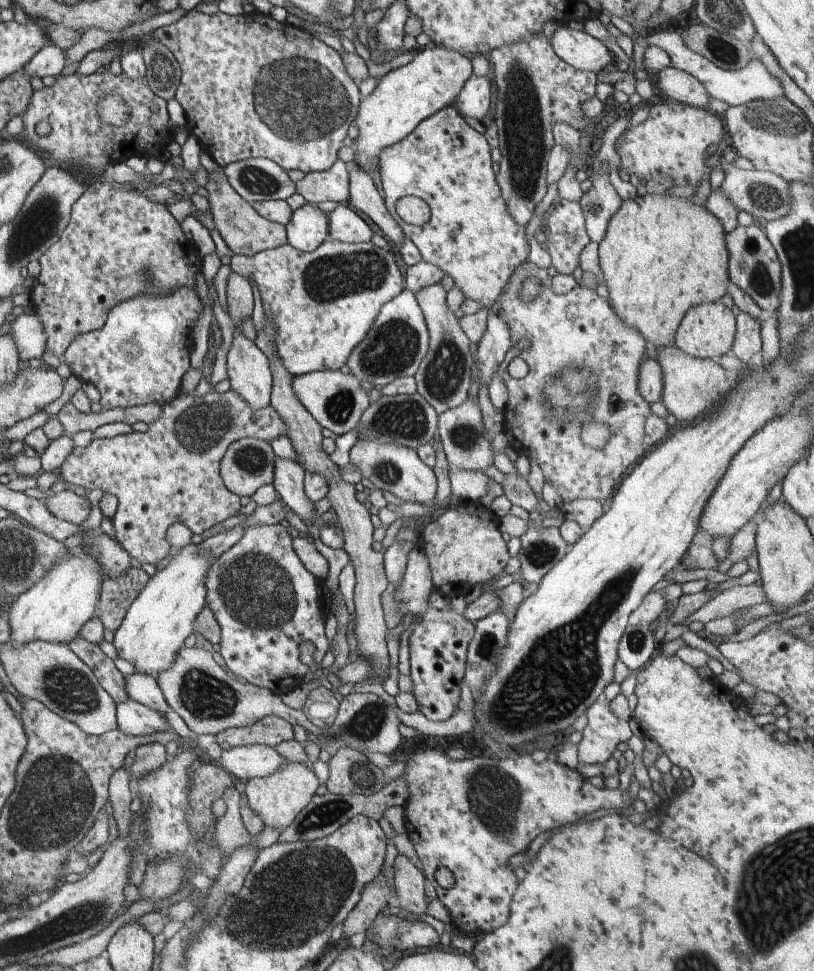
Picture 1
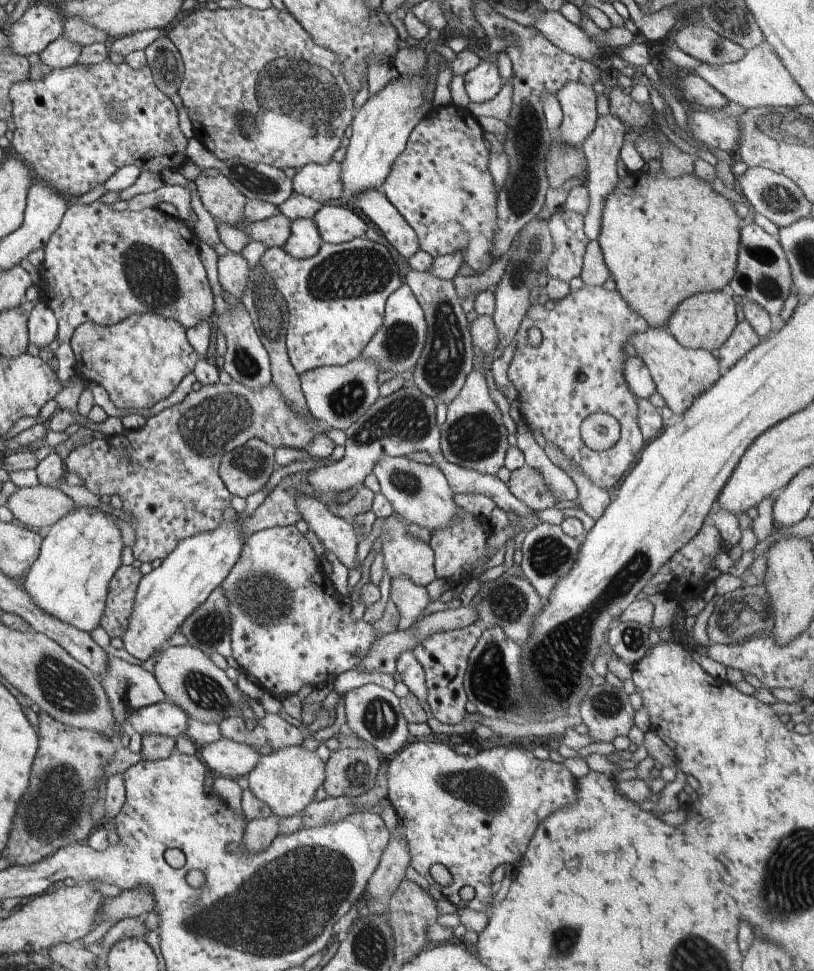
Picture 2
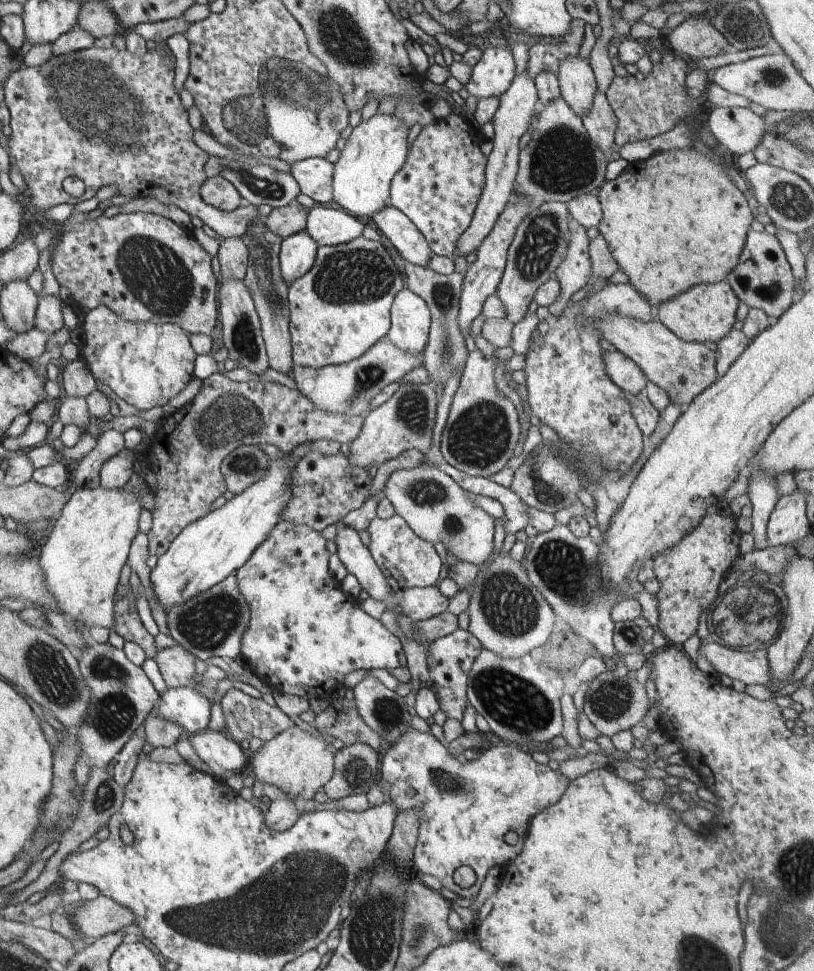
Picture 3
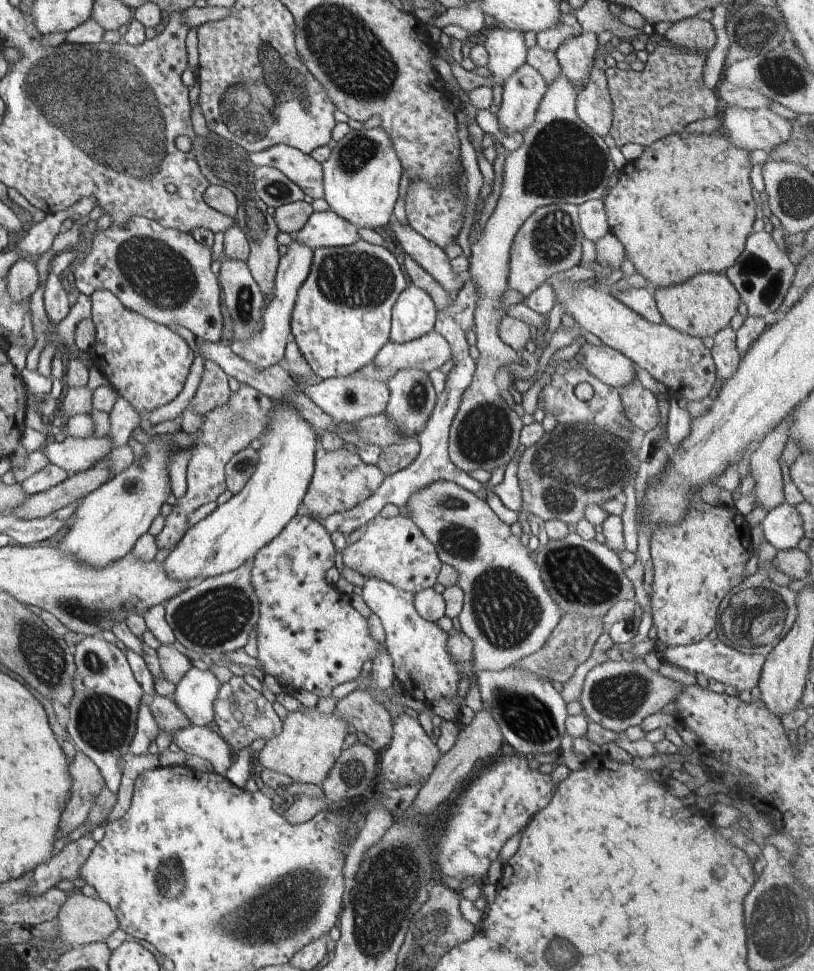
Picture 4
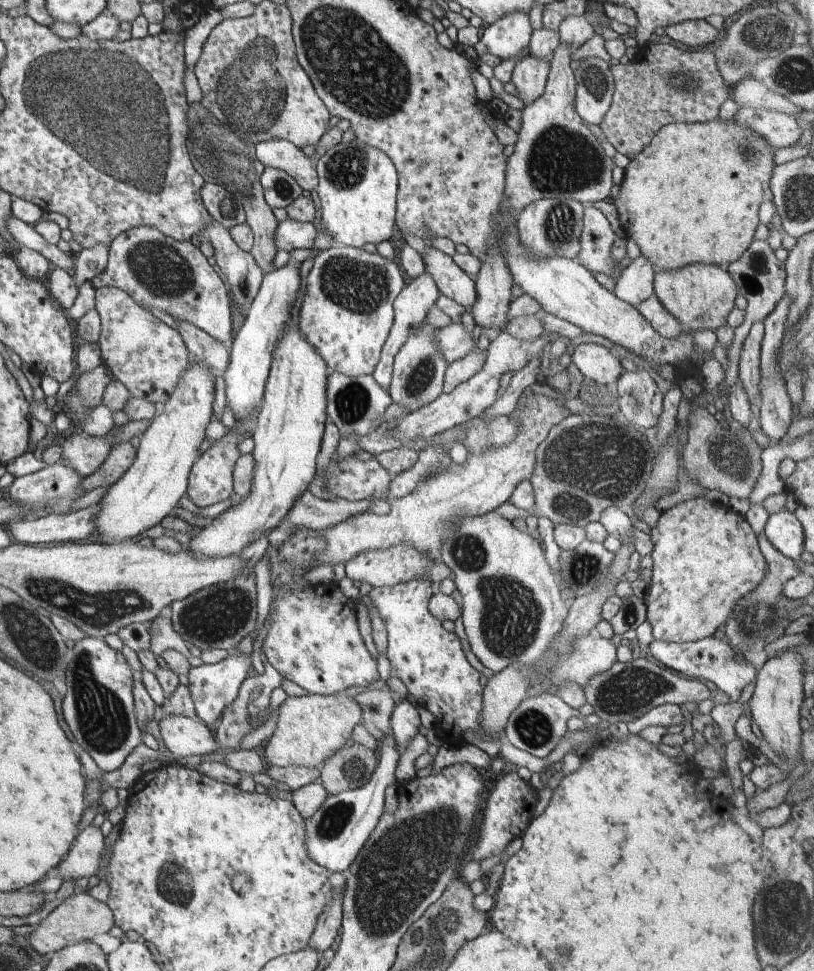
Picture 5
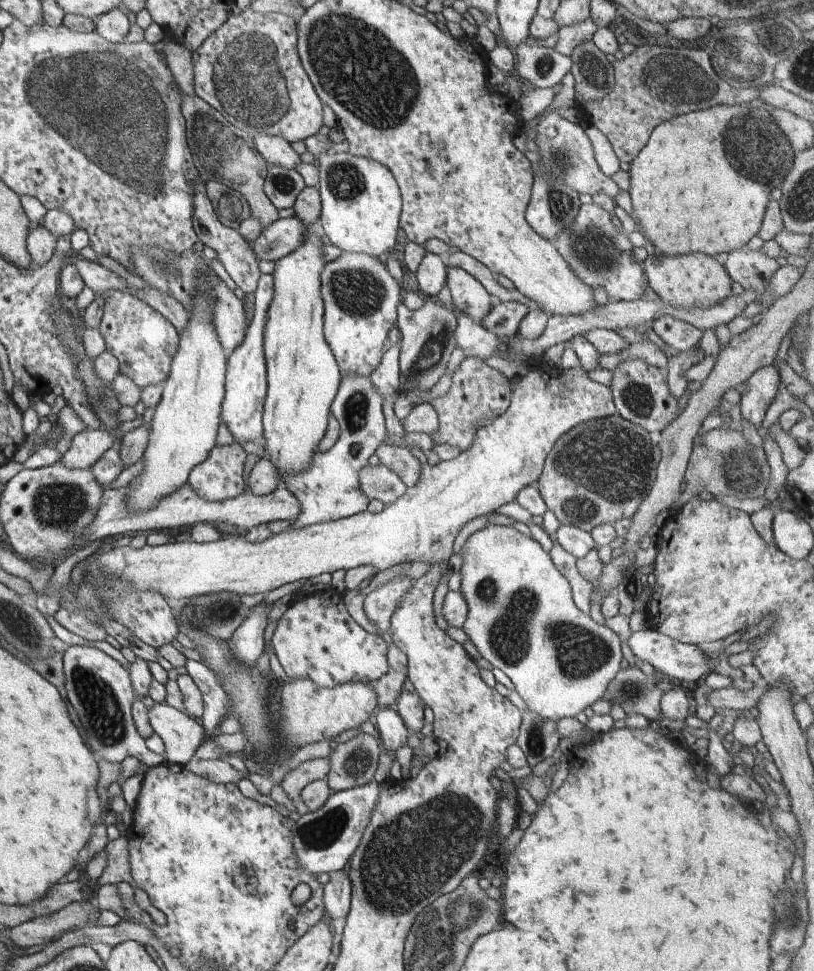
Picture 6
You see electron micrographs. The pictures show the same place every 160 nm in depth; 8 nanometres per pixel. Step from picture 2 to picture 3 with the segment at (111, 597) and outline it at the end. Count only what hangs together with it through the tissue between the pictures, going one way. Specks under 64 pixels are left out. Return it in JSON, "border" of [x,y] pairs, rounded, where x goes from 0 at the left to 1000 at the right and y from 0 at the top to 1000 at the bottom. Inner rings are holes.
{"border":[[[161,605],[156,610],[145,607],[140,614],[140,651],[154,660],[162,660],[176,667],[181,678],[190,678],[189,657],[179,650],[166,625],[168,616]]]}

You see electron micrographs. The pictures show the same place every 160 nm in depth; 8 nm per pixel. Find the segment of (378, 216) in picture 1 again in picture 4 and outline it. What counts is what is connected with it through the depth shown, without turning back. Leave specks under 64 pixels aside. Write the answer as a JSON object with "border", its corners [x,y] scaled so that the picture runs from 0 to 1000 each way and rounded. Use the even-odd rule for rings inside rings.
{"border":[[[484,225],[479,229],[479,235],[499,263],[504,263],[522,276],[552,302],[558,299],[564,301],[572,285],[558,280],[544,255],[520,244],[504,232],[493,231]]]}

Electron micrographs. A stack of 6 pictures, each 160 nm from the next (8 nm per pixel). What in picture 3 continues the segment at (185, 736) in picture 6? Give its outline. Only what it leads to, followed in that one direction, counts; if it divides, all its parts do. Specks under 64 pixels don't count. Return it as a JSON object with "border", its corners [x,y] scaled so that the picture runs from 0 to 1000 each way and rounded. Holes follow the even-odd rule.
{"border":[[[251,752],[231,757],[231,761],[243,779],[258,789],[267,801],[299,796],[306,787],[306,781],[297,773],[297,769],[280,756]]]}

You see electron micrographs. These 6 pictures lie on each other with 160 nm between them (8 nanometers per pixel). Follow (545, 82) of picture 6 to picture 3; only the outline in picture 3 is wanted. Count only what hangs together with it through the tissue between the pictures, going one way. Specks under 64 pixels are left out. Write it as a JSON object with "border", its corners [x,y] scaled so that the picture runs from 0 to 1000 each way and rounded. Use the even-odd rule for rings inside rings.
{"border":[[[647,72],[641,76],[634,77],[624,93],[622,93],[618,99],[613,99],[613,110],[603,123],[604,130],[607,131],[607,141],[603,142],[606,153],[598,161],[596,191],[581,220],[579,232],[563,245],[555,267],[560,266],[564,262],[574,265],[575,262],[582,260],[590,253],[590,250],[603,240],[612,223],[622,214],[634,192],[633,185],[638,170],[638,156],[640,154],[636,151],[636,145],[640,140],[644,140],[644,137],[649,137],[647,134],[652,122],[662,110],[657,81],[652,81],[649,78]]]}

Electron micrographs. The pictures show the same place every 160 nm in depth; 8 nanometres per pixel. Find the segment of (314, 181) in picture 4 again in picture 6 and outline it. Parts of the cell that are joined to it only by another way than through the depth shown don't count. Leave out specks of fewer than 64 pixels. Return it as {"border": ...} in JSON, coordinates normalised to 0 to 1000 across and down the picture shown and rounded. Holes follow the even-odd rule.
{"border":[[[316,138],[311,147],[324,165],[333,171],[339,170],[353,174],[362,174],[371,166],[366,157],[345,140]]]}

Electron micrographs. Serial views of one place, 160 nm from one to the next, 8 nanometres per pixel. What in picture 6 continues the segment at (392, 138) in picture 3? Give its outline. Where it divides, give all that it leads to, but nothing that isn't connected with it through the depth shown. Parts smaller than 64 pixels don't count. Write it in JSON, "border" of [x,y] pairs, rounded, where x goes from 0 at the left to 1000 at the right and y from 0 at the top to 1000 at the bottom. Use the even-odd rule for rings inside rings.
{"border":[[[408,156],[405,158],[394,159],[391,163],[392,165],[392,201],[394,204],[394,227],[396,235],[400,243],[413,252],[419,258],[423,260],[447,260],[451,263],[464,266],[467,262],[479,262],[483,257],[486,247],[489,247],[489,235],[490,225],[493,221],[493,200],[489,188],[484,183],[484,180],[472,171],[468,167],[461,166],[459,164],[452,162],[443,162],[436,159],[432,159],[428,156]]]}

